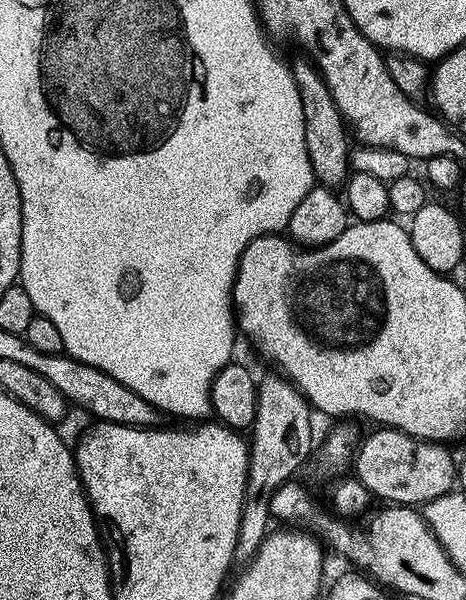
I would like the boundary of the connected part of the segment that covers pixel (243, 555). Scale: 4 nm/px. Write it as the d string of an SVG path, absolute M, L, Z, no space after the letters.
M283 375L268 376L259 381L256 389L256 417L250 429L250 451L248 454L248 481L242 502L242 514L236 539L235 563L247 566L256 551L268 537L273 517L270 502L275 491L291 481L304 459L312 452L313 409L308 399Z

